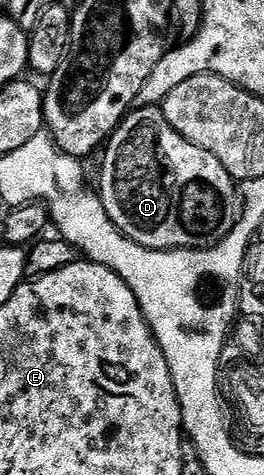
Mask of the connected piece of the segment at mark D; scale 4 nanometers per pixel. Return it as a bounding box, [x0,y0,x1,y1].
[100,105,244,250]

